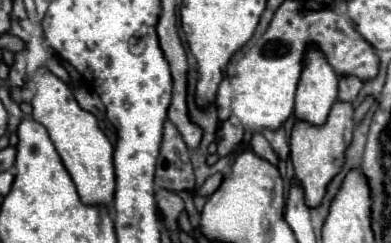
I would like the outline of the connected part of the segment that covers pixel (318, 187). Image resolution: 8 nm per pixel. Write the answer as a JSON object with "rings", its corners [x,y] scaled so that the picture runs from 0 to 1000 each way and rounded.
{"rings":[[[875,416],[854,424],[854,440],[839,473],[839,498],[824,523],[803,523],[803,514],[788,514],[777,498],[757,498],[747,556],[742,556],[742,654],[747,654],[752,704],[757,704],[757,737],[777,786],[783,844],[793,860],[818,852],[818,835],[834,802],[839,753],[880,687],[880,638],[900,588],[900,539],[905,539],[900,432],[875,424]]]}

